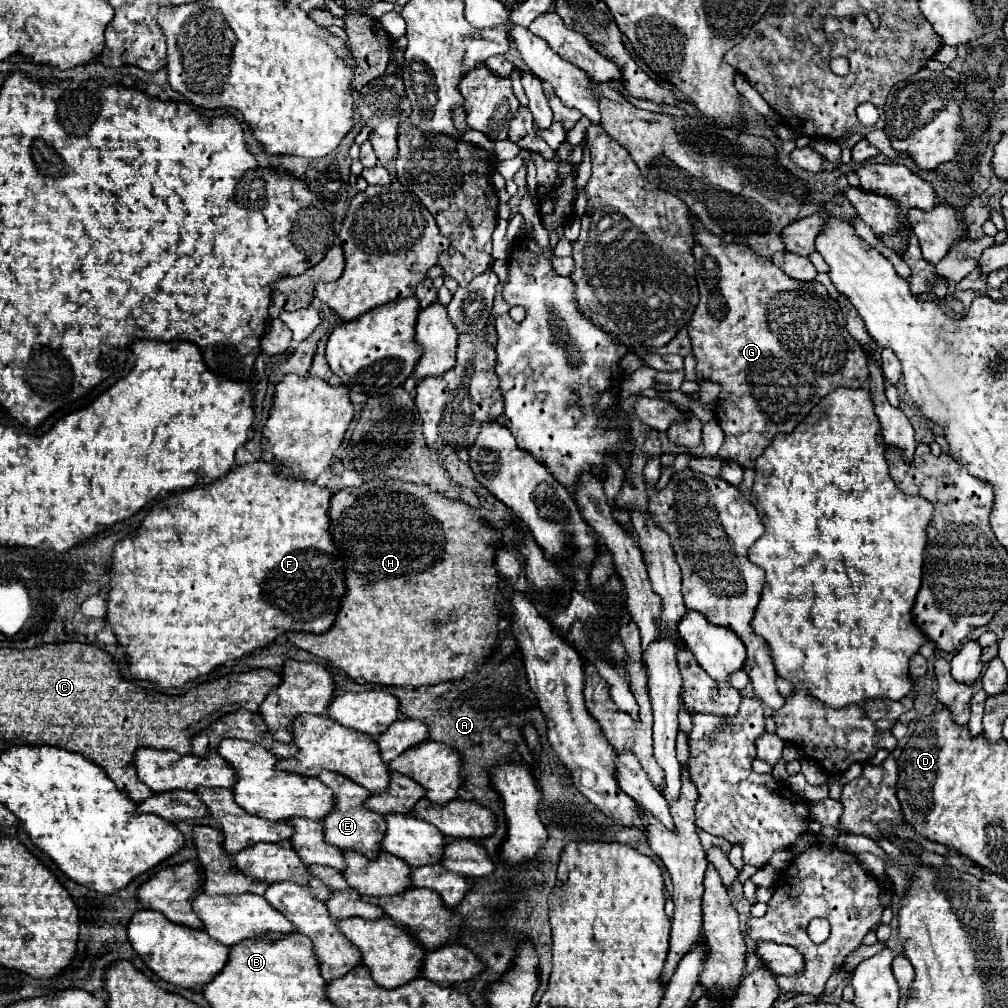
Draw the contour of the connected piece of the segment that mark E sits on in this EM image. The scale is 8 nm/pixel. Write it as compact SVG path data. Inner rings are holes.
M320 771L318 779L334 791L334 807L322 819L326 843L338 847L340 851L350 849L350 851L358 851L358 853L366 855L368 859L376 859L376 851L380 851L380 839L384 837L384 831L386 831L386 823L384 823L382 815L372 813L364 807L364 799L370 797L370 793L364 787L356 785L354 781L346 779L340 773L334 773L334 771Z

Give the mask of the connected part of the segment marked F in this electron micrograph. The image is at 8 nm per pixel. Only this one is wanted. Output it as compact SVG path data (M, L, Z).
M254 461L230 469L228 475L216 479L216 483L198 483L154 505L144 517L144 521L140 523L140 527L132 535L124 537L124 541L116 543L112 551L112 565L110 565L112 569L110 569L110 591L106 599L108 601L106 625L114 629L118 643L126 649L128 669L132 677L158 683L162 687L182 687L186 681L192 681L200 675L208 675L212 669L224 665L226 661L240 659L242 655L248 655L254 649L268 645L270 641L274 641L278 635L286 631L310 631L310 633L328 631L336 619L340 597L344 595L342 565L328 533L330 497L332 497L330 489L318 487L308 481L280 479L276 477L276 467L272 463Z

